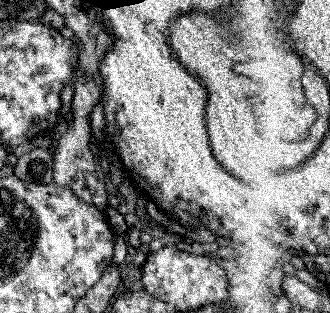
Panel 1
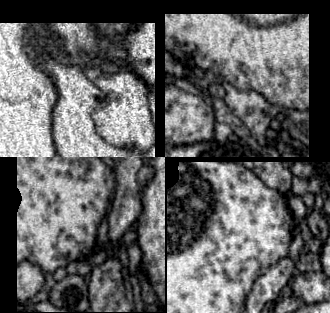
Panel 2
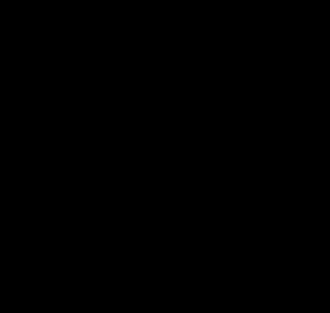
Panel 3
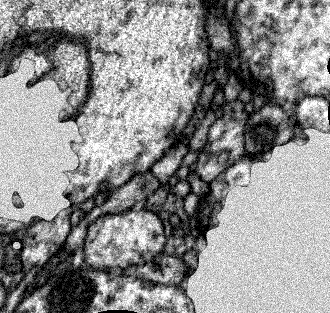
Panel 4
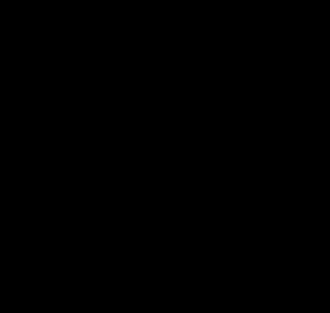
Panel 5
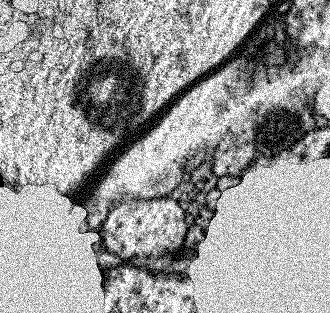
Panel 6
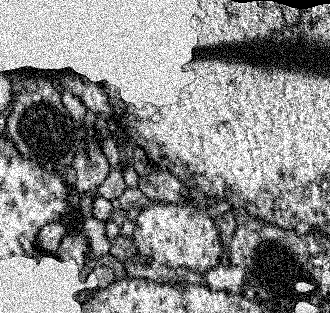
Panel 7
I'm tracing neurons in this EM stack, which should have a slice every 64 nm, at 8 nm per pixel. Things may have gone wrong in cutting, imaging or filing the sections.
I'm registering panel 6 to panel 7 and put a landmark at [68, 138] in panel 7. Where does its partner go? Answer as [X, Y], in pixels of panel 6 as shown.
[253, 138]

